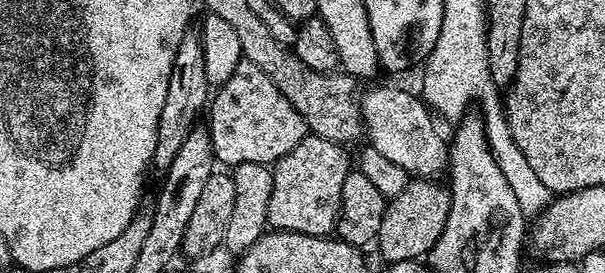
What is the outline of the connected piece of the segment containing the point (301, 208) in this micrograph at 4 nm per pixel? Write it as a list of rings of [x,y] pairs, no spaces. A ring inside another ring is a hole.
[[[305,135],[294,151],[275,162],[272,169],[272,194],[268,223],[273,230],[290,231],[315,237],[329,236],[340,216],[342,183],[350,172],[345,146],[315,135]]]

